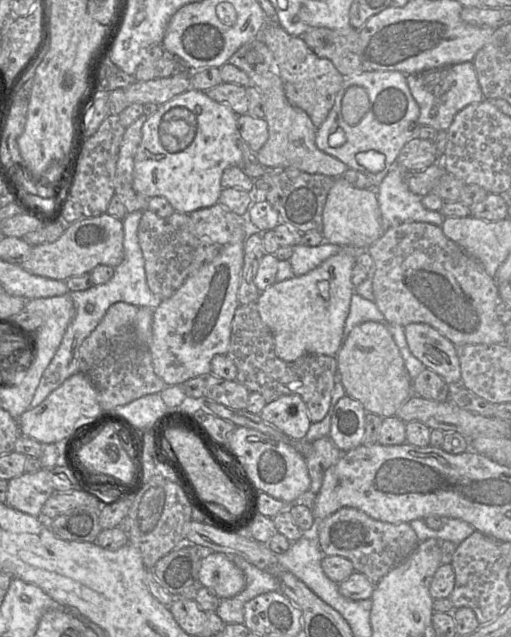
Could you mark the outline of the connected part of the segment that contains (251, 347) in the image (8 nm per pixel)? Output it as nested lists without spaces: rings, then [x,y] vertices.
[[[257,302],[239,305],[231,322],[230,344],[226,354],[237,368],[236,381],[250,392],[260,393],[267,403],[283,395],[298,395],[308,408],[311,423],[320,422],[327,414],[338,379],[337,359],[323,354],[305,354],[292,362],[279,359],[274,338],[263,323]]]

